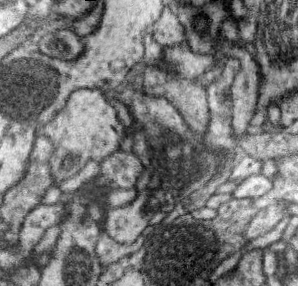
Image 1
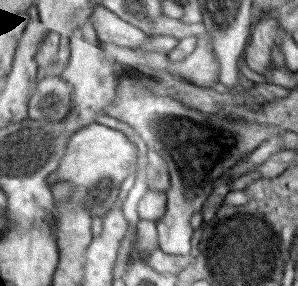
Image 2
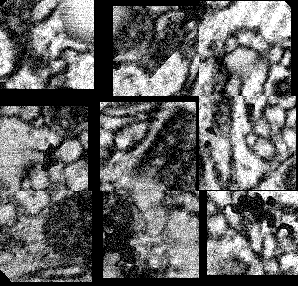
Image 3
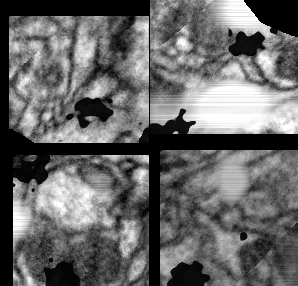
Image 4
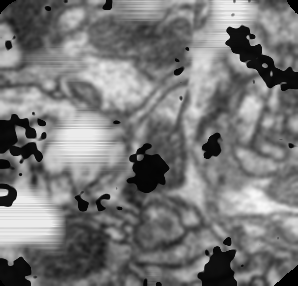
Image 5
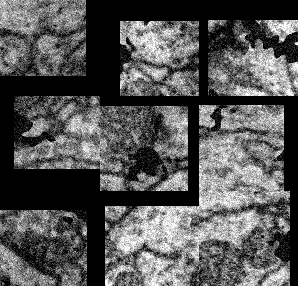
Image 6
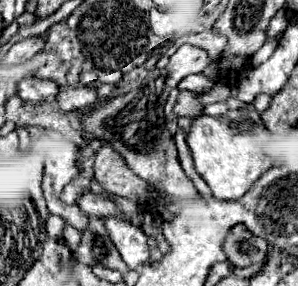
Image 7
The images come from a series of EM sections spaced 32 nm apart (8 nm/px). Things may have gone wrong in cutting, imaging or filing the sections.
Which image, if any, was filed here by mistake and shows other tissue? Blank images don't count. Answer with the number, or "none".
6

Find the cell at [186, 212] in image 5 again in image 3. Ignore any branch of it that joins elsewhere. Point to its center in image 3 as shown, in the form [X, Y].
[217, 225]

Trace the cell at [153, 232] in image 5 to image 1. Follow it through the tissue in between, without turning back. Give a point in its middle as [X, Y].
[256, 184]

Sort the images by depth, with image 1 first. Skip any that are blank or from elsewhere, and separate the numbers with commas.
1, 7, 2, 3, 4, 5

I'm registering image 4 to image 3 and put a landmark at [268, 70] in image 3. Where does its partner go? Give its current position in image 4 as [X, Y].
[70, 85]

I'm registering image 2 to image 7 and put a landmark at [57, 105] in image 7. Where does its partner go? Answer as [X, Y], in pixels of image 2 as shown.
[281, 134]

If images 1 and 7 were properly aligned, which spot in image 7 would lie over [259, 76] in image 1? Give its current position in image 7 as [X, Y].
[39, 185]

